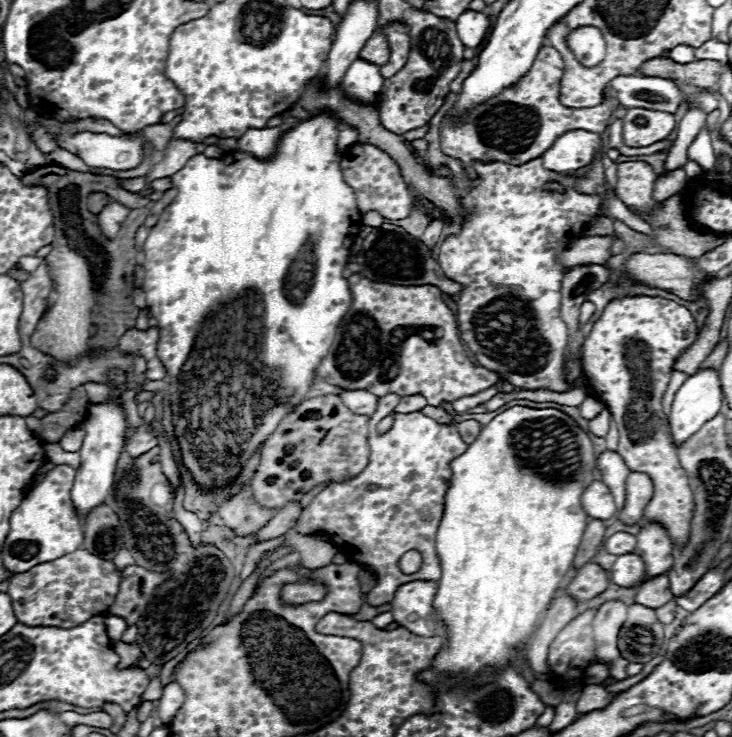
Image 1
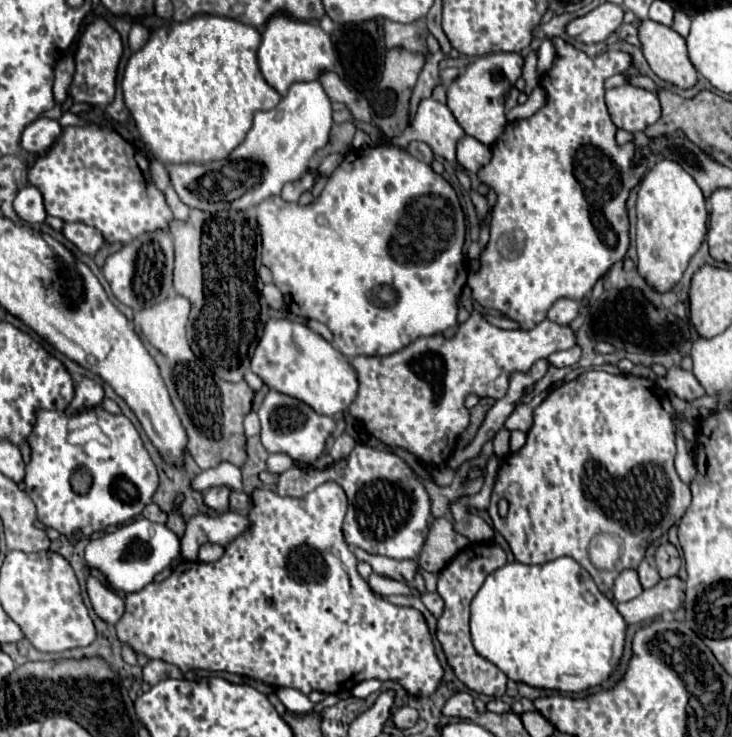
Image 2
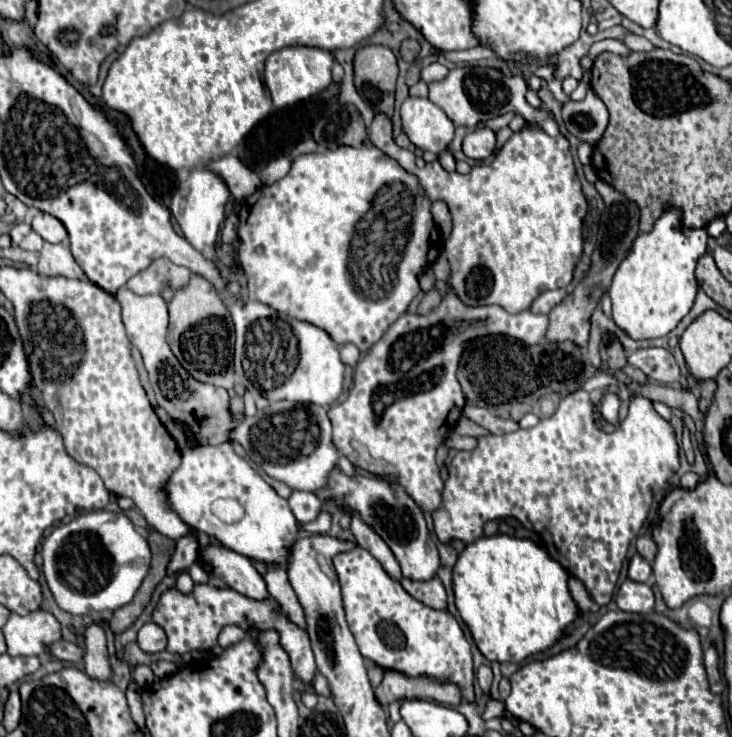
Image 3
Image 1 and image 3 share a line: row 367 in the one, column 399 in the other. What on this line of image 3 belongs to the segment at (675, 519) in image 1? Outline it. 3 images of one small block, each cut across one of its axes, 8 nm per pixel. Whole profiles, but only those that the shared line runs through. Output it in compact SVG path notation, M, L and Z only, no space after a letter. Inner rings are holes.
M360 546L350 552L340 552L332 562L342 588L346 622L364 658L384 670L454 684L460 688L464 702L476 700L470 644L448 610L434 610L420 600L414 600L400 582L390 578L378 560Z

